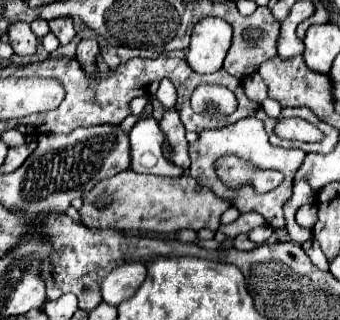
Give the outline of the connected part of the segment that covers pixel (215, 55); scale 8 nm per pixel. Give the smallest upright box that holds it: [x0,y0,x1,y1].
[187,17,231,73]

